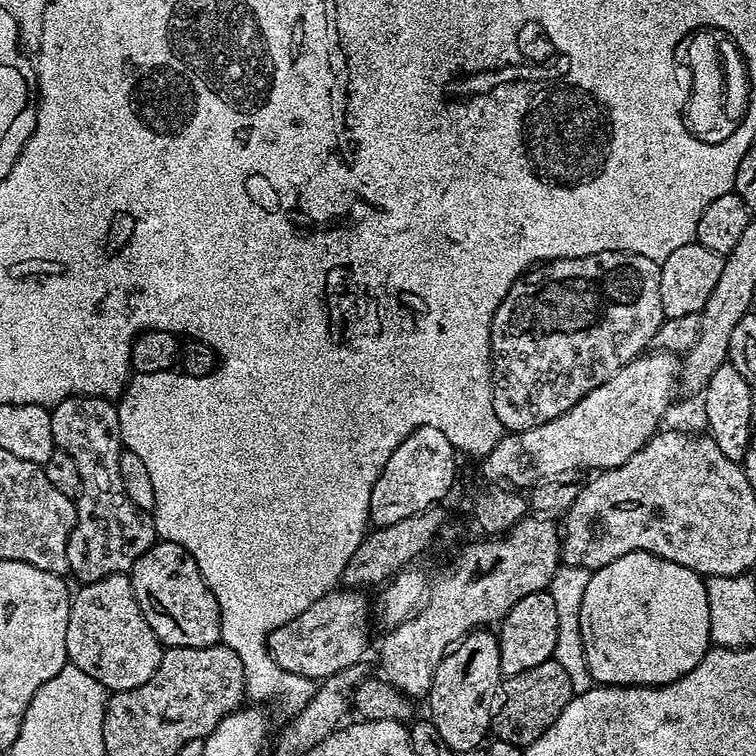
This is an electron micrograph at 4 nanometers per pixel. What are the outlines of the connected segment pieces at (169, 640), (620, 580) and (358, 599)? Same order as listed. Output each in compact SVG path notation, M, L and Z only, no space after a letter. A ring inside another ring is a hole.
M160 540L152 545L138 562L134 562L130 573L134 586L134 598L138 598L138 606L150 622L150 630L154 630L156 637L160 639L165 649L170 648L208 648L211 644L221 643L220 638L220 611L218 610L218 598L206 586L194 558L169 540Z
M631 552L622 558L614 558L614 562L595 569L588 577L586 590L580 599L580 640L583 642L586 650L588 669L597 685L659 686L669 684L686 674L690 674L690 670L694 670L694 666L698 666L698 662L702 662L702 658L708 653L708 649L712 644L710 602L708 601L708 585L705 577L699 576L697 572L690 570L686 566L678 566L669 560L651 556L648 552Z
M333 590L328 592L314 606L301 608L298 618L278 626L268 635L268 648L274 662L284 671L291 674L304 675L306 678L319 682L338 674L338 670L346 670L346 666L354 666L365 658L364 651L368 648L368 600L360 590Z

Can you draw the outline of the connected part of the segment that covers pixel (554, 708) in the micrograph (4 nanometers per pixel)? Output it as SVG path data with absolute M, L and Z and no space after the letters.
M555 658L538 662L538 666L522 670L522 674L501 679L500 690L492 709L491 735L502 742L519 746L533 744L554 722L554 718L562 714L573 695L570 677L566 670L562 670L562 666L558 666Z

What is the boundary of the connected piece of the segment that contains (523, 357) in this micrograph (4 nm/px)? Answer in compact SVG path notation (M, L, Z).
M603 252L590 254L582 258L558 258L541 263L524 273L516 285L506 294L502 306L492 319L492 401L494 416L508 432L530 430L534 426L542 426L570 410L586 394L595 392L602 382L606 382L614 374L628 367L630 361L637 356L645 355L651 345L654 334L658 334L658 326L666 319L662 310L662 290L660 289L660 264L650 258L642 258L629 252Z

